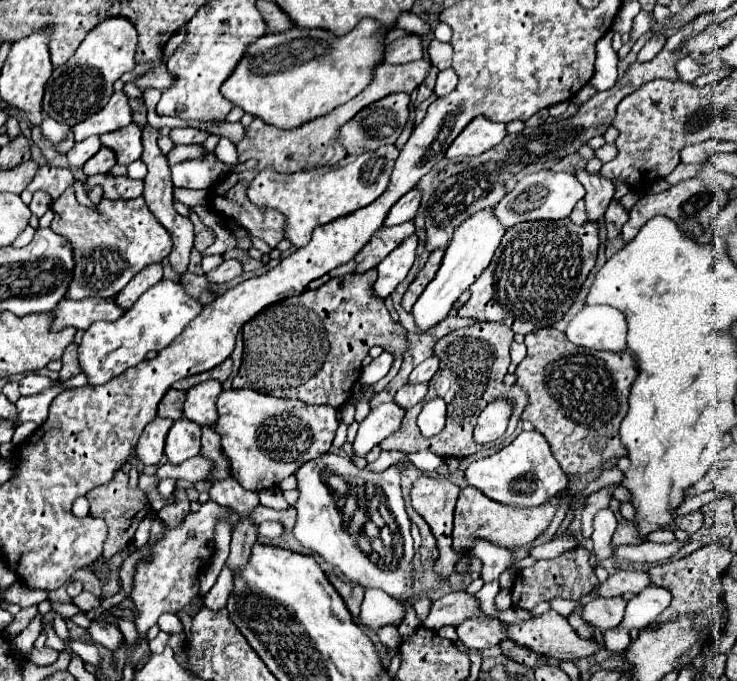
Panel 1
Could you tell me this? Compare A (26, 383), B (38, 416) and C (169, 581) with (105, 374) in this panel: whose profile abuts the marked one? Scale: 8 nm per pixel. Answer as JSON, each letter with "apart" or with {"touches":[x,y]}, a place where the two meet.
{"A":"apart","B":{"touches":[86,377]},"C":"apart"}

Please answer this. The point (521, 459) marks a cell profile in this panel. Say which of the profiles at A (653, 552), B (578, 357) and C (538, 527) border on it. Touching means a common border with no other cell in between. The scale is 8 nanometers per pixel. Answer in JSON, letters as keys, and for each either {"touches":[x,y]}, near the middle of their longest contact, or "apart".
{"A":"apart","B":{"touches":[551,452]},"C":{"touches":[507,504]}}

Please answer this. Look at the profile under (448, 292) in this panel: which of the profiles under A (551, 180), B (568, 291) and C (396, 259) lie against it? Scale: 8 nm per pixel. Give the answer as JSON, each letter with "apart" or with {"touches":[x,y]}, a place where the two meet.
{"A":{"touches":[498,218]},"B":{"touches":[491,260]},"C":"apart"}

